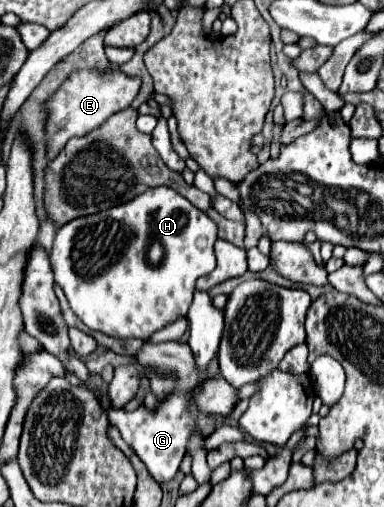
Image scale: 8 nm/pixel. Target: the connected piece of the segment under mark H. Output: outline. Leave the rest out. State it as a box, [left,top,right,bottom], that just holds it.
[51,187,217,341]

